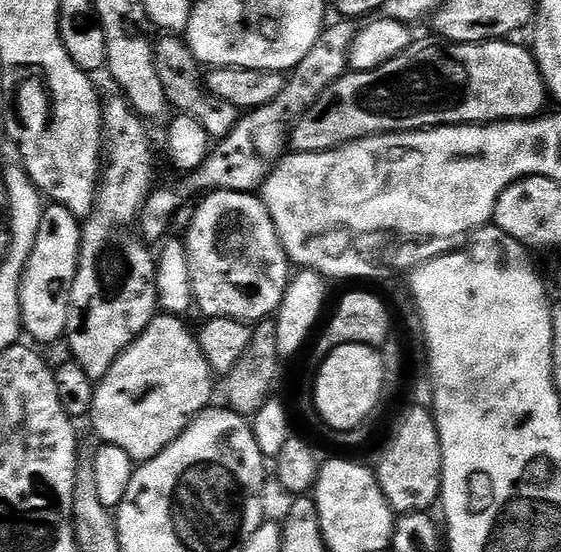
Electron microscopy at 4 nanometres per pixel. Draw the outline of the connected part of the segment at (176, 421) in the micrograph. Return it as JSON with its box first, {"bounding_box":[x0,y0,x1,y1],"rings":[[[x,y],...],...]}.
{"bounding_box":[91,315,215,465],"rings":[[[154,315],[144,334],[117,359],[113,370],[96,384],[91,422],[101,438],[100,442],[123,449],[134,464],[140,465],[159,457],[159,453],[176,442],[189,424],[212,404],[209,402],[213,399],[215,372],[198,336],[189,332],[185,322],[184,318],[175,315]]]}

